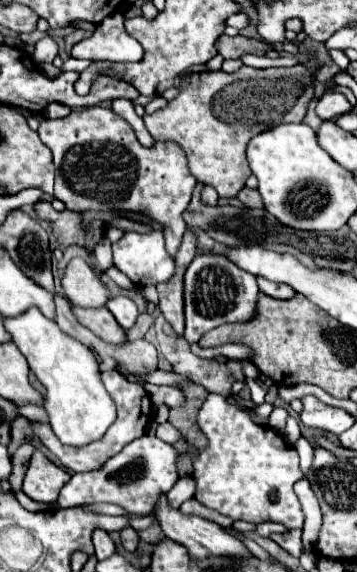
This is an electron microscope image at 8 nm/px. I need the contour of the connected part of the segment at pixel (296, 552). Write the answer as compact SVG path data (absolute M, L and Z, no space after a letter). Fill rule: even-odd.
M289 530L283 534L271 534L269 536L273 542L277 542L283 550L287 550L291 556L301 556L303 544L301 544L301 530Z

